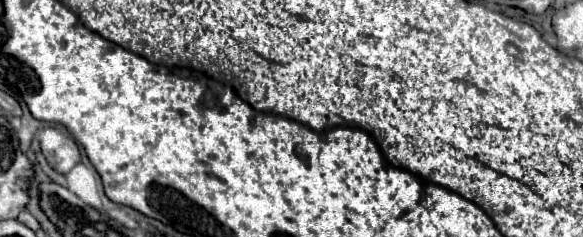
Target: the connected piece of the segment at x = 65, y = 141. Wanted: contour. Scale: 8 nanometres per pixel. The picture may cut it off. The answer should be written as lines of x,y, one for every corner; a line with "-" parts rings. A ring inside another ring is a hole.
46,127
38,133
38,141
50,167
58,173
68,173
76,163
80,163
80,149
68,133

